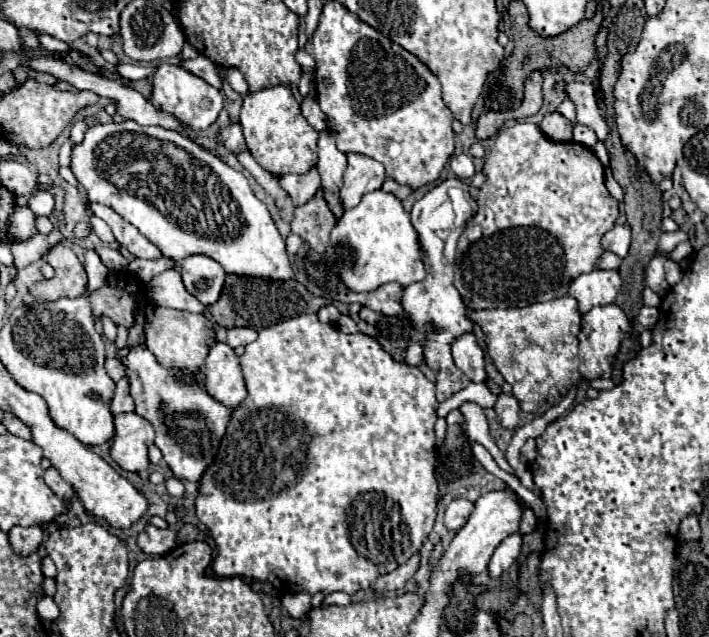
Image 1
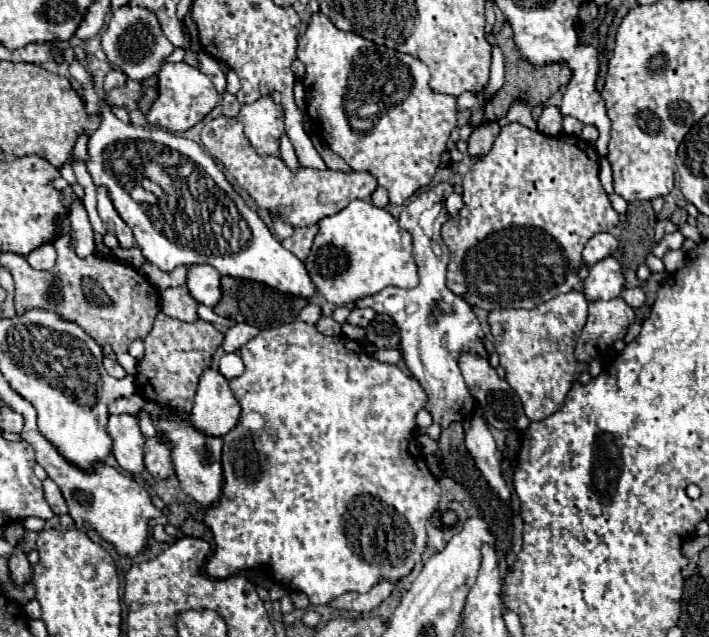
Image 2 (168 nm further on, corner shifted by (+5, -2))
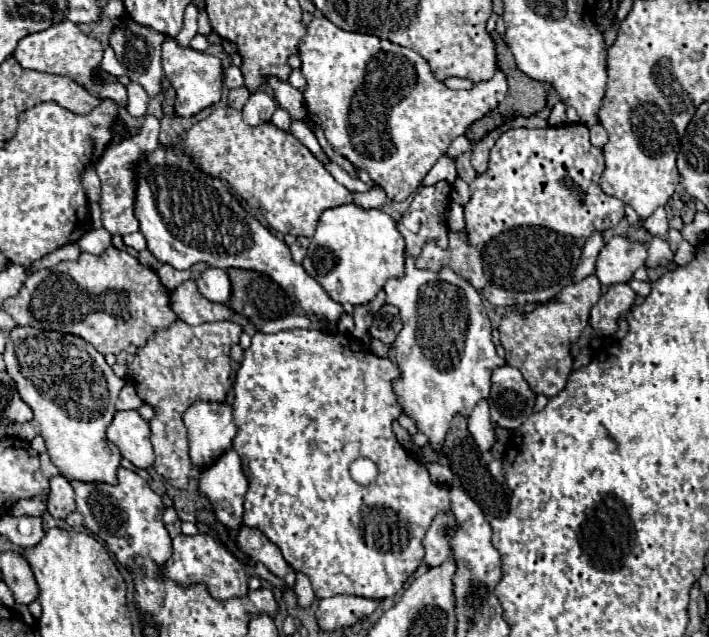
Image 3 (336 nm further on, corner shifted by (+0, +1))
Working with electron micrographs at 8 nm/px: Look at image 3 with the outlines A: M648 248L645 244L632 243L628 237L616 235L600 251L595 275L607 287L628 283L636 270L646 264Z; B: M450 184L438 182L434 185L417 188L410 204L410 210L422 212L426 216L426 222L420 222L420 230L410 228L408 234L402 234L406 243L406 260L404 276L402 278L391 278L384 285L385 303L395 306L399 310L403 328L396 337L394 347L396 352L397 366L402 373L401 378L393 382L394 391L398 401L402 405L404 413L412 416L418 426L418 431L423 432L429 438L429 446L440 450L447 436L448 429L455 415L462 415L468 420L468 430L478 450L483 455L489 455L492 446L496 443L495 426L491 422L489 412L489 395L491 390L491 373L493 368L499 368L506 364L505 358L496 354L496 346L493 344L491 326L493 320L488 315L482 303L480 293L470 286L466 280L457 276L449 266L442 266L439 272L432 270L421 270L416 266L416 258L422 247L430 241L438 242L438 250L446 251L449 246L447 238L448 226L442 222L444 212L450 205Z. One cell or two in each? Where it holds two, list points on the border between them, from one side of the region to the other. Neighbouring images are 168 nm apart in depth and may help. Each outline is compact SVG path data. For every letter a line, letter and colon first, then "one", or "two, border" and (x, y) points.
A: one
B: two, border (487, 400), (483, 398), (472, 409), (467, 419)

